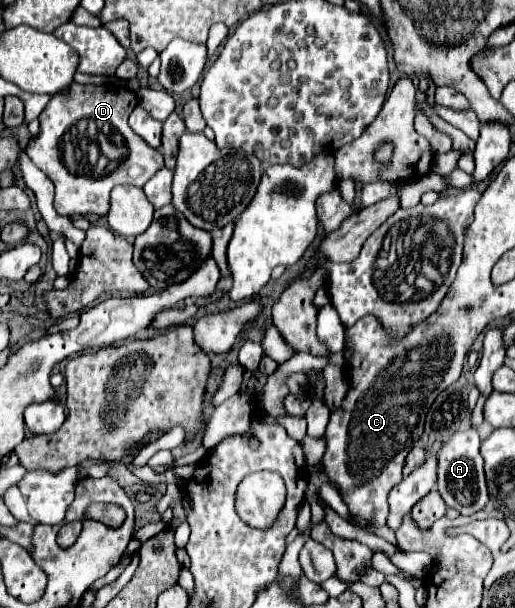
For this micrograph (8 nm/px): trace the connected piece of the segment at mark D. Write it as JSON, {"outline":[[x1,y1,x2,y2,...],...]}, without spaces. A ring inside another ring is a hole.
{"outline":[[72,84,68,96,54,96,52,102,42,112,40,134,28,142,30,160,54,182,56,198,54,208,58,214,74,218,74,216,104,216,108,212,108,196,110,190,118,184,132,184,142,188,160,168,164,168,164,156,160,150,148,146,130,126,128,114,130,108,138,104,138,98,132,90,124,86,112,84],[88,142,94,142,98,148,96,156,88,154]]}

